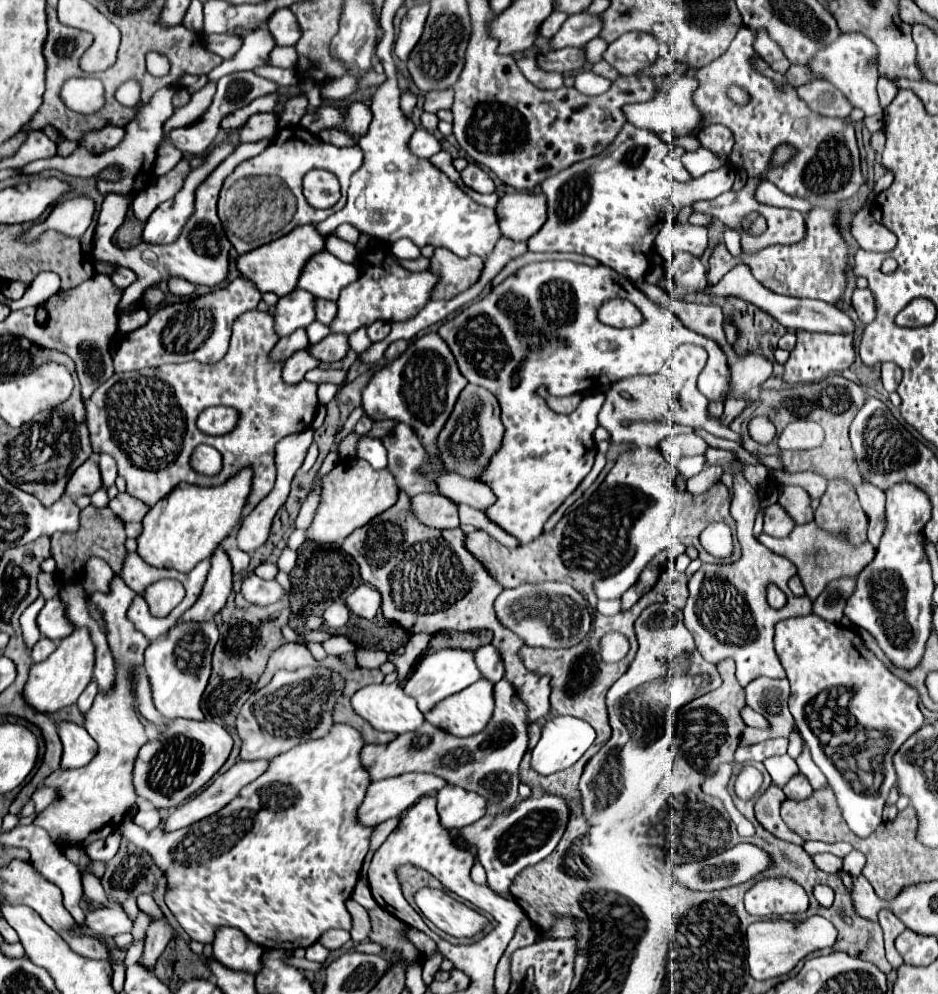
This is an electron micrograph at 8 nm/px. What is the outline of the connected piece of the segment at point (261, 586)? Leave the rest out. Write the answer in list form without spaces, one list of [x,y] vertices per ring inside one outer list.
[[[249,574],[241,584],[241,594],[247,602],[257,606],[269,606],[273,602],[279,602],[283,596],[283,588],[277,580],[261,580],[255,574]]]

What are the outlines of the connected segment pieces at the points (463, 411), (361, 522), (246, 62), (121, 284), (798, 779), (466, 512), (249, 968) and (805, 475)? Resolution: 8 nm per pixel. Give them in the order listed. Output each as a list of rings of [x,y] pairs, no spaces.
[[[467,384],[455,404],[453,414],[447,420],[447,426],[443,428],[443,434],[439,434],[439,450],[443,454],[443,460],[451,470],[459,470],[459,474],[465,474],[465,478],[473,478],[483,464],[489,462],[491,454],[499,450],[503,440],[503,424],[499,418],[499,402],[495,394],[489,390]]]
[[[343,458],[335,464],[335,468],[321,478],[321,502],[315,510],[313,522],[307,528],[307,540],[321,542],[321,544],[341,544],[353,530],[365,526],[371,518],[381,514],[383,510],[391,508],[397,502],[399,490],[395,490],[395,480],[391,478],[389,470],[373,470],[369,462],[357,458]]]
[[[257,28],[257,30],[247,32],[247,36],[243,36],[243,46],[237,52],[237,56],[224,60],[213,69],[207,76],[208,81],[217,83],[222,76],[237,71],[251,70],[255,66],[265,66],[265,60],[273,48],[275,48],[275,40],[267,28]]]
[[[119,267],[114,273],[114,282],[115,286],[119,288],[119,290],[125,290],[129,284],[133,284],[136,280],[136,274],[124,267]]]
[[[803,774],[793,776],[793,778],[789,780],[789,784],[783,788],[783,792],[785,792],[785,796],[791,798],[791,800],[807,800],[807,798],[813,794],[811,784],[807,782],[807,778],[805,778]]]
[[[459,504],[459,518],[461,518],[461,524],[475,526],[475,528],[487,532],[489,536],[501,540],[501,542],[503,542],[503,538],[507,538],[507,534],[505,534],[505,532],[499,532],[499,528],[497,528],[495,524],[491,524],[481,510],[475,510],[475,508],[471,508],[471,506]]]
[[[219,928],[213,942],[213,958],[231,970],[245,970],[249,974],[261,970],[261,946],[247,940],[235,928]]]
[[[797,472],[797,474],[787,474],[787,484],[801,486],[807,490],[811,498],[821,498],[823,490],[827,488],[827,480],[815,472]]]

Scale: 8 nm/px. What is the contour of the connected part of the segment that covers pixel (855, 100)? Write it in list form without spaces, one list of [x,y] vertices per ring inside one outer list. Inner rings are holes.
[[[839,32],[837,40],[831,42],[829,46],[821,48],[805,66],[809,70],[809,74],[813,76],[813,80],[825,80],[831,82],[847,100],[853,108],[859,108],[865,112],[865,116],[873,116],[873,114],[881,114],[883,108],[879,106],[879,98],[877,98],[877,46],[865,38],[861,32]]]

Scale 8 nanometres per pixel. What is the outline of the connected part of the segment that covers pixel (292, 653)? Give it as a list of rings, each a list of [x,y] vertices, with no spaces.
[[[285,642],[281,644],[269,658],[267,662],[267,668],[265,672],[261,674],[259,682],[255,684],[255,690],[267,686],[273,678],[273,674],[281,668],[285,670],[299,670],[299,668],[305,668],[305,666],[319,666],[319,662],[311,656],[309,648],[305,644],[291,644],[291,642]]]

